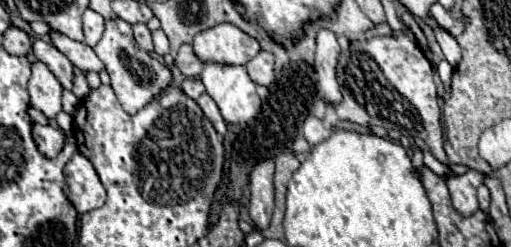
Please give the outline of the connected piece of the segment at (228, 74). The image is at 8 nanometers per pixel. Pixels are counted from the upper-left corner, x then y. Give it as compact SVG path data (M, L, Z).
M211 61L203 67L199 77L207 93L219 105L225 123L247 123L259 113L261 99L255 93L255 83L243 65Z

